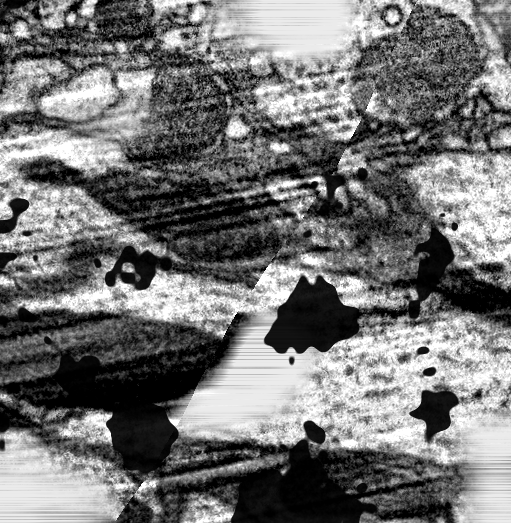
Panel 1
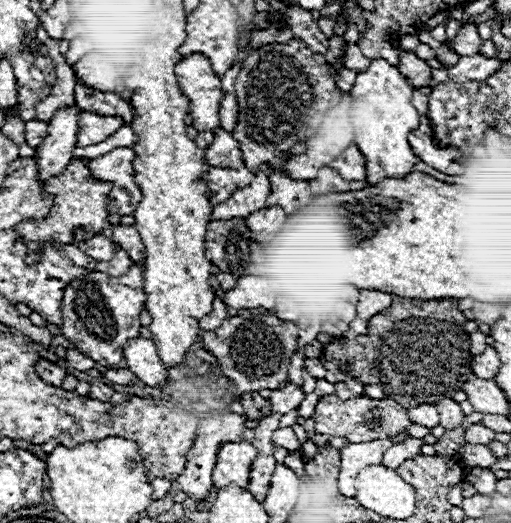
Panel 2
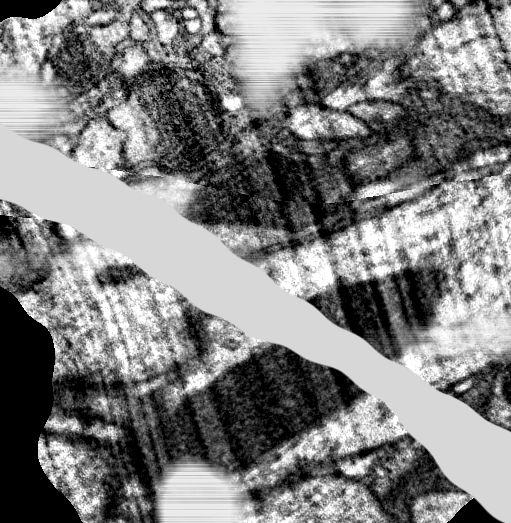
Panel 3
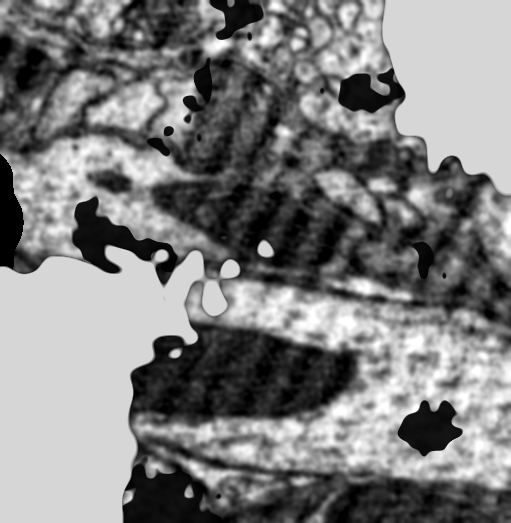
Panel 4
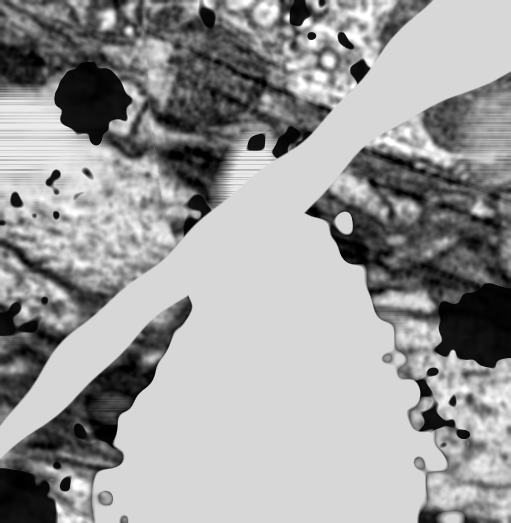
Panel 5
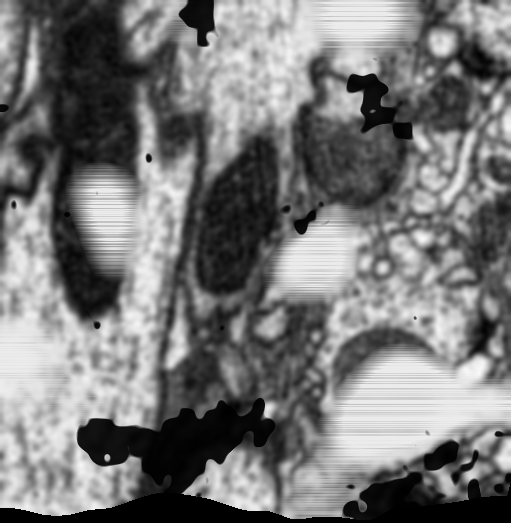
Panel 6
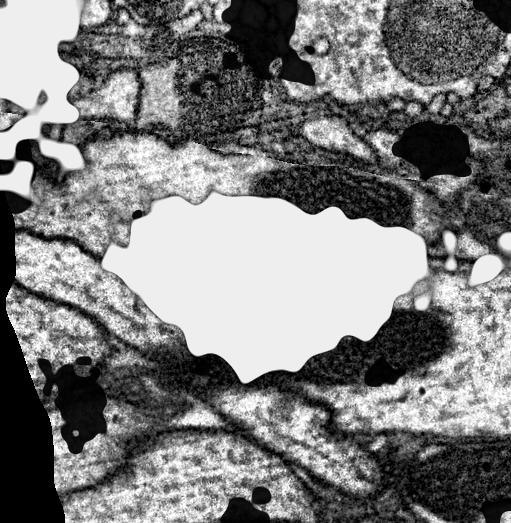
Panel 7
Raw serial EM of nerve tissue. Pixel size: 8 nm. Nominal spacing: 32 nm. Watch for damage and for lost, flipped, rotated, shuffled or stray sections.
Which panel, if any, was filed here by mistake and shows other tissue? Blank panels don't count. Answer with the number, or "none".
2

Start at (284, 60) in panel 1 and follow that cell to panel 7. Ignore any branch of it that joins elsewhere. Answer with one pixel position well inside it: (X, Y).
(397, 31)

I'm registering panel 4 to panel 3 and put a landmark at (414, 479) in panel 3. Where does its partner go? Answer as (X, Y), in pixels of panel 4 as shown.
(257, 511)

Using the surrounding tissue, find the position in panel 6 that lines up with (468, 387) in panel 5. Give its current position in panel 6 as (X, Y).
(102, 395)

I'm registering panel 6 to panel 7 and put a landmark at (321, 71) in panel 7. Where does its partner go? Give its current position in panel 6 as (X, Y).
(357, 263)

